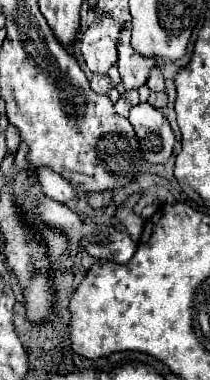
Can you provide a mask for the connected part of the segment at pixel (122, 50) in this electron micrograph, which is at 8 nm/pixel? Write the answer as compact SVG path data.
M125 28L121 32L119 44L117 44L117 52L119 52L117 66L119 66L119 74L121 74L125 90L137 90L137 88L141 88L147 82L149 72L155 66L155 60L145 58L139 52L135 52L131 48L129 40L131 40L131 32Z

